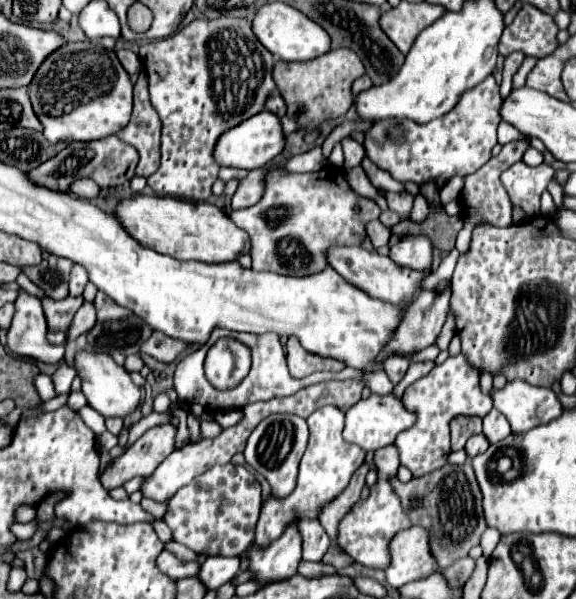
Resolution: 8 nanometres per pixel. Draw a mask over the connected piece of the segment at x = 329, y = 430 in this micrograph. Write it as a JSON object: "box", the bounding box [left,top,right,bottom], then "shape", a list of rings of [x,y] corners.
{"box":[255,407,363,549],"shape":[[[321,407],[317,409],[309,419],[309,445],[307,451],[301,459],[299,465],[299,479],[297,479],[297,489],[285,497],[285,499],[275,499],[271,497],[263,509],[261,509],[261,517],[257,523],[257,535],[255,535],[255,543],[263,549],[265,545],[271,545],[277,537],[281,537],[281,533],[285,531],[285,527],[293,521],[297,521],[299,517],[311,517],[315,519],[319,509],[323,507],[323,503],[335,499],[349,483],[351,475],[355,473],[355,469],[363,463],[363,449],[343,441],[341,433],[343,433],[343,413],[337,407]]]}

